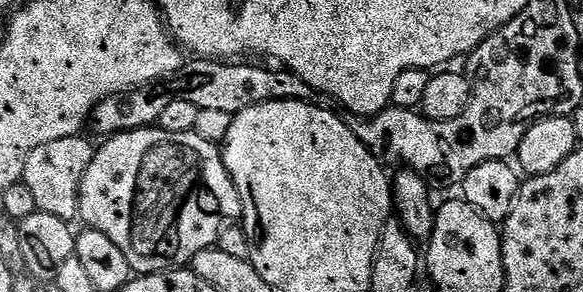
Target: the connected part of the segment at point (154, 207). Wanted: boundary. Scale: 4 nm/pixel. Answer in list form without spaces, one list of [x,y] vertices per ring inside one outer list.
[[[158,125],[139,127],[135,131],[120,131],[104,138],[102,142],[103,144],[101,142],[98,144],[93,161],[89,161],[89,169],[85,169],[85,173],[81,177],[78,218],[84,219],[87,222],[84,224],[90,230],[105,233],[105,237],[109,237],[109,241],[113,241],[113,245],[117,245],[117,249],[121,249],[121,253],[127,259],[127,264],[131,266],[132,272],[139,275],[153,275],[156,271],[182,268],[190,262],[192,256],[196,255],[198,251],[204,251],[206,247],[216,246],[220,242],[219,230],[223,227],[223,219],[229,218],[234,211],[236,214],[240,210],[241,204],[239,190],[235,188],[235,183],[227,174],[220,148],[216,144],[205,141],[194,131],[173,133]]]

